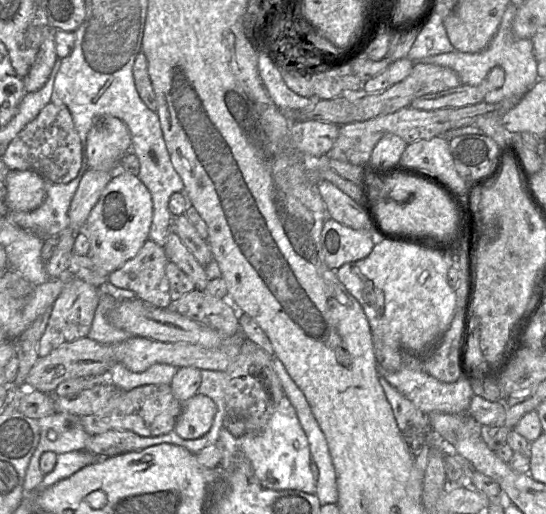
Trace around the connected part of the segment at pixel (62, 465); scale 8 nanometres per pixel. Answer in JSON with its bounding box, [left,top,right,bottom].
[42,451,106,487]

